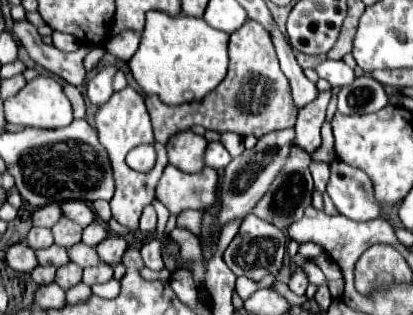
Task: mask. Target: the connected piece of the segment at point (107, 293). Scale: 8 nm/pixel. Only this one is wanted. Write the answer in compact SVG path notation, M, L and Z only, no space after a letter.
M112 279L102 285L92 285L92 293L98 297L104 297L104 299L114 299L120 293L120 283L116 279Z

